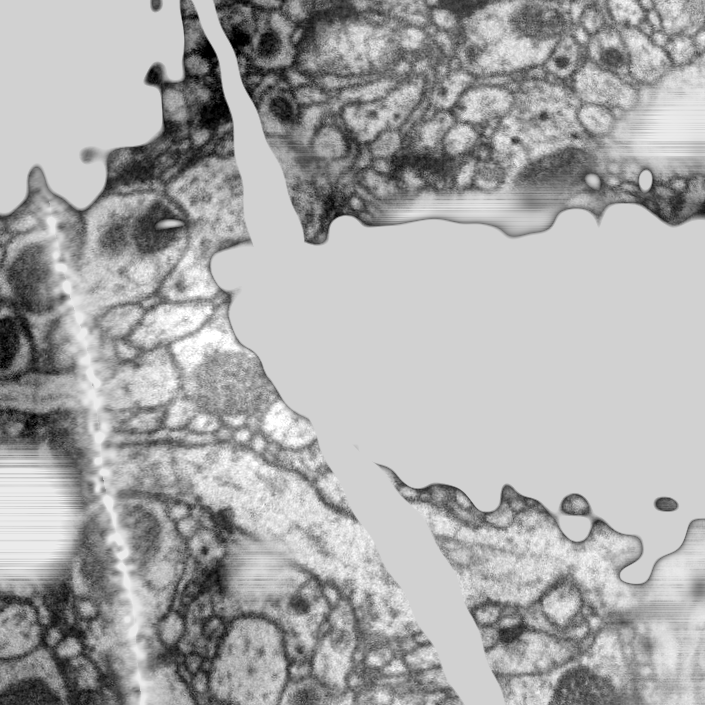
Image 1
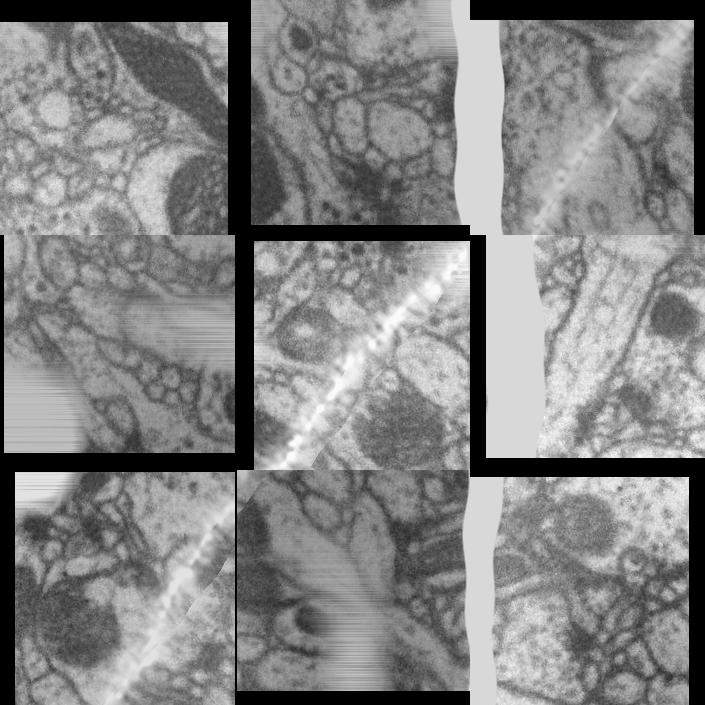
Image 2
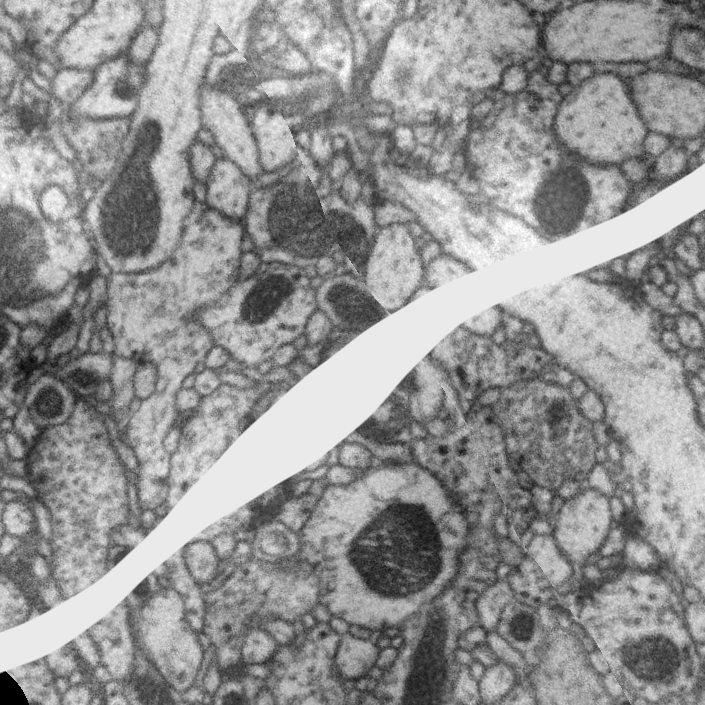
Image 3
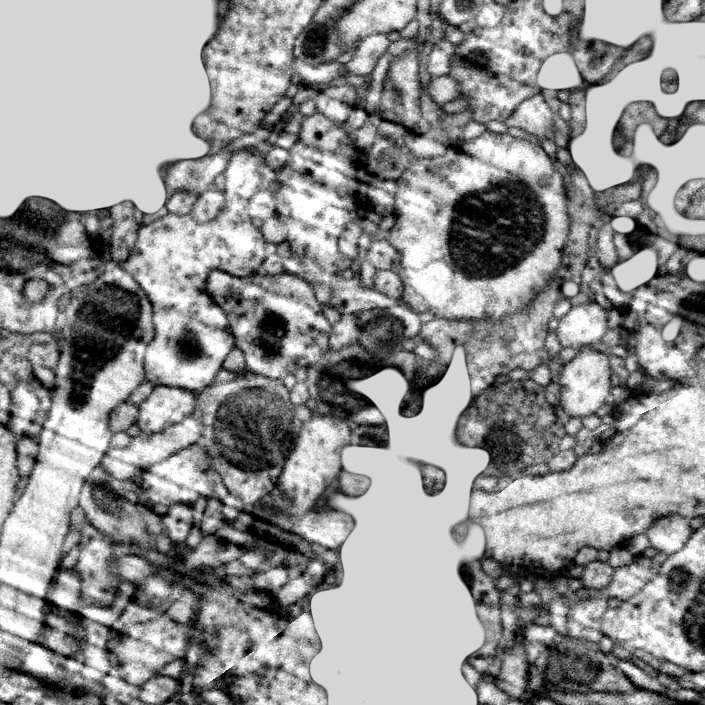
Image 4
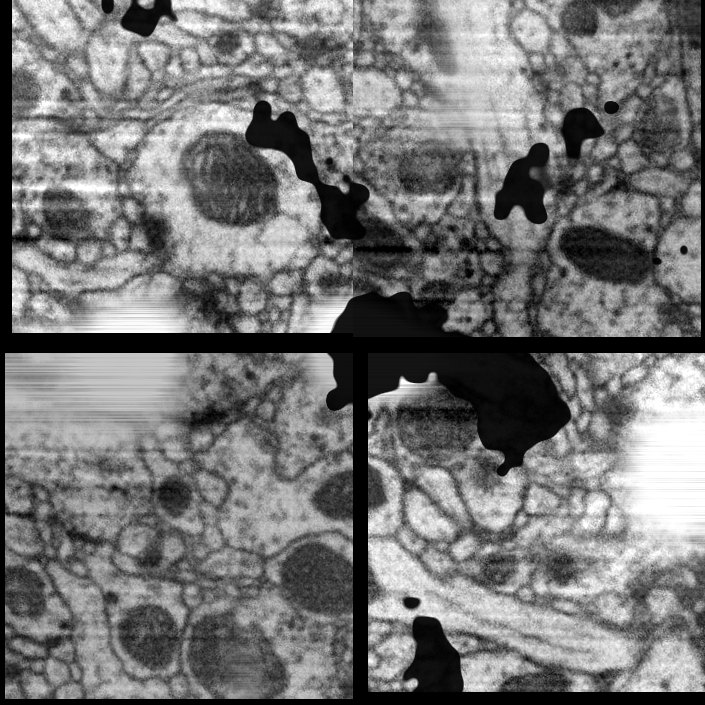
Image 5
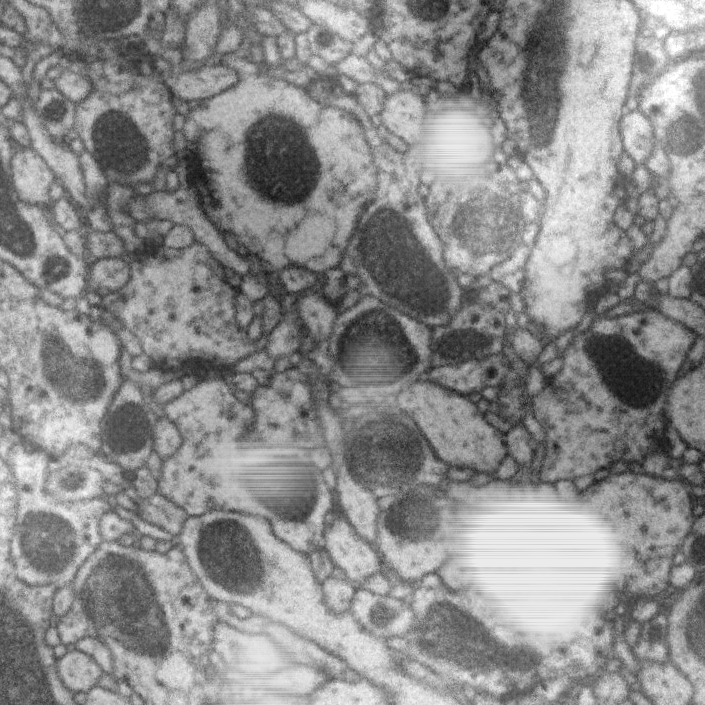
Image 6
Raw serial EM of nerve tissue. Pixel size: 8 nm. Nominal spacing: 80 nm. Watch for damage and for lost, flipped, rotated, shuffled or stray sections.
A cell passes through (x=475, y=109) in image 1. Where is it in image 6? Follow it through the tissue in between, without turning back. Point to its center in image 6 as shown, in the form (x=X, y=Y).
(x=108, y=275)

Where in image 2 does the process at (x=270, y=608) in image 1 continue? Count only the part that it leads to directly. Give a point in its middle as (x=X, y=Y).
(x=662, y=388)

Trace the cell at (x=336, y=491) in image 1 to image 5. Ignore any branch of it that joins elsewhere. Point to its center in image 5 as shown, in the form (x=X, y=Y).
(x=472, y=308)

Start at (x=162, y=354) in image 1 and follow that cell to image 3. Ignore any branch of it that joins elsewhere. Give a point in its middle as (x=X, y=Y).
(x=279, y=138)

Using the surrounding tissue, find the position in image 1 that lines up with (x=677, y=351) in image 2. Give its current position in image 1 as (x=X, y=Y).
(x=262, y=611)

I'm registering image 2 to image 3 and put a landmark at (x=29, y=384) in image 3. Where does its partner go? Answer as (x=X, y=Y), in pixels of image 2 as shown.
(x=34, y=512)

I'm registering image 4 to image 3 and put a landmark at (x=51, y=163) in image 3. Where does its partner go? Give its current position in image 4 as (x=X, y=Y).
(x=15, y=322)

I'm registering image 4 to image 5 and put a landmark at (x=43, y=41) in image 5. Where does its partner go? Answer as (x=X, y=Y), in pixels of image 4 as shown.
(x=639, y=50)

